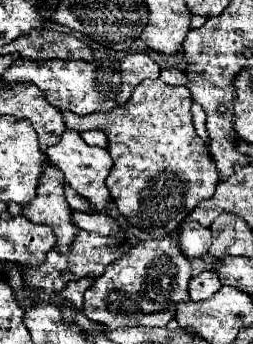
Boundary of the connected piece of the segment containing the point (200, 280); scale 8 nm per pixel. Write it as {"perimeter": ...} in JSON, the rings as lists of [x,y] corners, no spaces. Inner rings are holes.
{"perimeter":[[[204,270],[202,274],[198,274],[198,276],[194,276],[190,280],[188,294],[190,294],[192,300],[206,300],[214,292],[218,292],[220,286],[222,286],[222,282],[218,280],[218,274],[216,272],[210,272],[210,270]]]}

